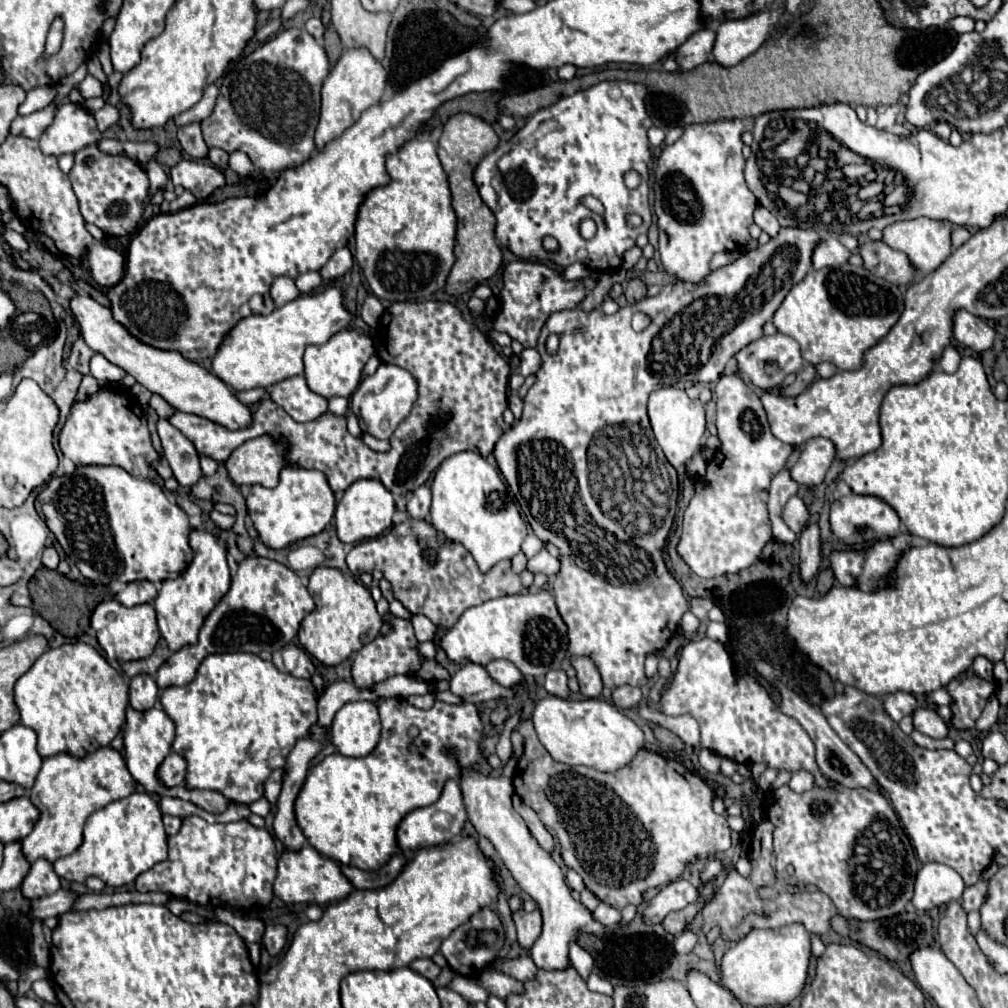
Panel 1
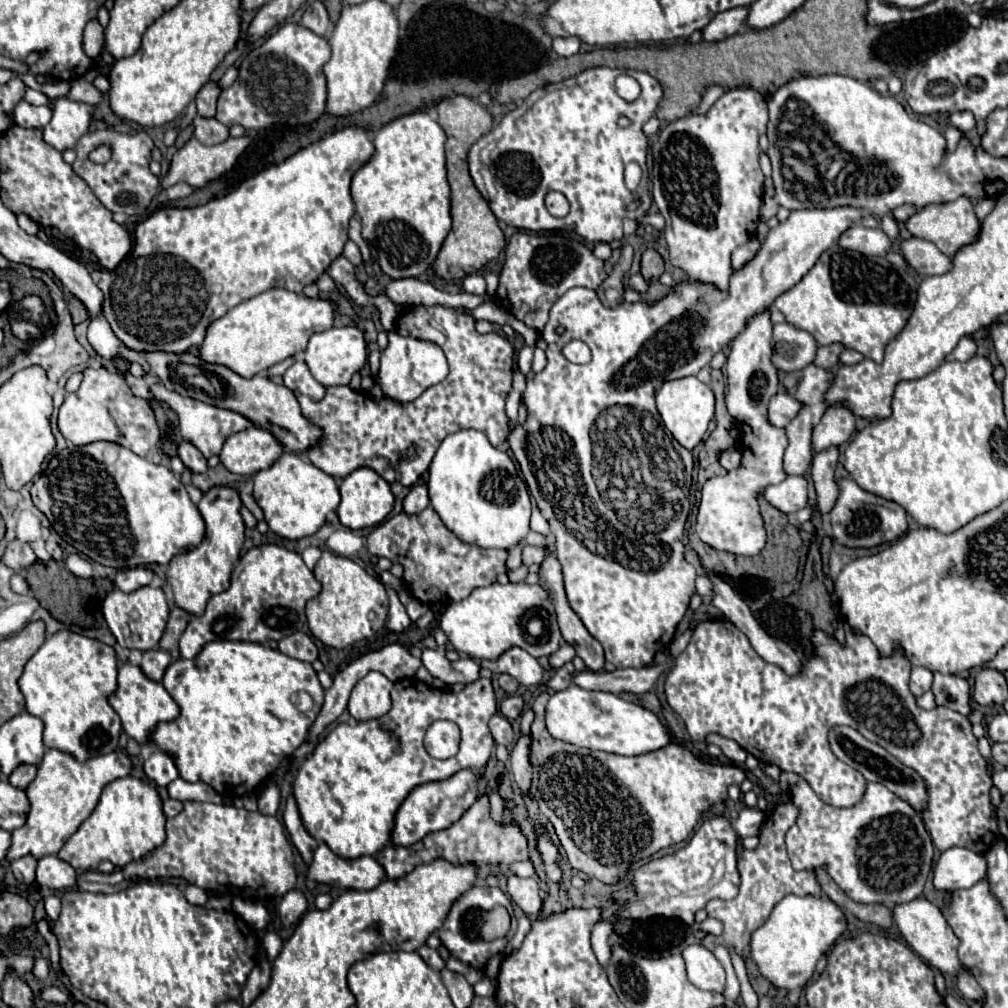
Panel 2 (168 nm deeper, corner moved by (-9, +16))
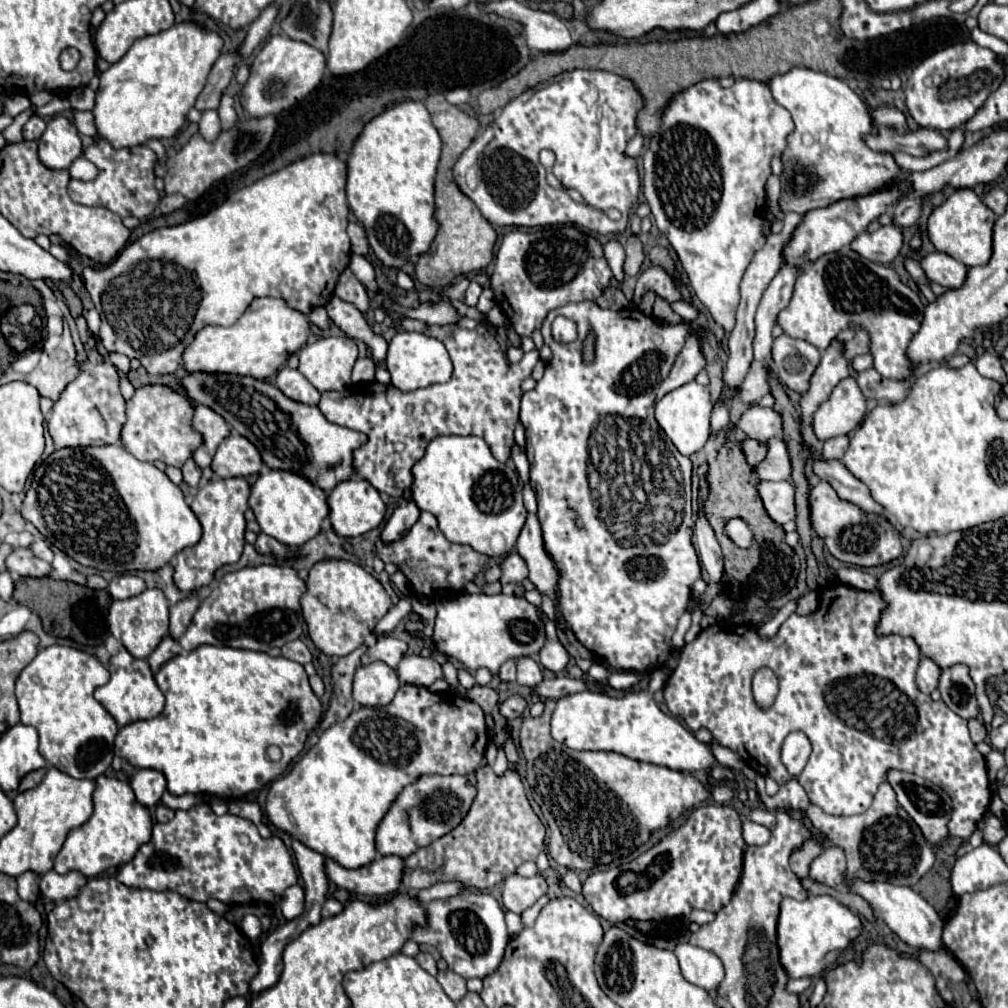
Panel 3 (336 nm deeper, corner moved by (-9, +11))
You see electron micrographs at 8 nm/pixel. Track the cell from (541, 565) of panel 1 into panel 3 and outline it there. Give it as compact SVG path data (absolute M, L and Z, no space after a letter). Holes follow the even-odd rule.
M510 553L504 557L504 561L500 563L502 569L502 577L500 583L520 583L528 573L526 573L526 563L522 561L522 557L518 557L518 553Z

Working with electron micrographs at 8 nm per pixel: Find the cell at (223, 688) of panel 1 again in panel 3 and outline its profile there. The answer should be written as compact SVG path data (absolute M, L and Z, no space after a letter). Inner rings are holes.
M200 645L186 655L176 655L166 661L154 673L154 679L166 697L162 715L120 727L114 739L114 753L128 759L136 769L162 771L172 795L202 793L236 799L260 791L282 775L290 761L304 749L308 733L316 727L322 713L322 705L310 689L304 667L286 657L270 657L260 651ZM270 745L282 749L282 759L276 763L266 755L266 747Z

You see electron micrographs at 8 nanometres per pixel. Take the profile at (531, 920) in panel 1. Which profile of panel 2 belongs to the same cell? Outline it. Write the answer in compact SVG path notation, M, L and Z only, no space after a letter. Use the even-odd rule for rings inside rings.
M508 876L508 894L510 898L524 910L526 916L540 916L542 912L542 898L536 878L518 878Z

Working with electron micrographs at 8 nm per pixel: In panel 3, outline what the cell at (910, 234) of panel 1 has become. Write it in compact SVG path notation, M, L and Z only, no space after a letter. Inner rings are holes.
M958 189L954 195L946 199L944 205L936 207L928 219L928 237L934 247L942 253L948 253L956 261L976 267L986 265L992 255L992 227L994 227L994 211L988 209L982 199L972 189Z

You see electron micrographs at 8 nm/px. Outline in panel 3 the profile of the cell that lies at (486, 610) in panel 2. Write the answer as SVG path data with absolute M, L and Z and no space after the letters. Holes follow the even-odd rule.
M476 593L476 595L450 597L450 599L438 603L438 615L436 615L436 623L434 623L432 641L434 641L434 645L426 645L422 649L422 655L424 657L428 657L434 651L438 651L446 659L458 661L470 673L476 673L478 669L484 667L492 675L496 675L498 669L500 669L500 665L506 659L538 653L542 649L542 645L546 643L546 633L544 633L544 621L538 617L538 609L534 605L530 605L524 597L502 595L502 593L498 593L498 595L482 595L482 593Z

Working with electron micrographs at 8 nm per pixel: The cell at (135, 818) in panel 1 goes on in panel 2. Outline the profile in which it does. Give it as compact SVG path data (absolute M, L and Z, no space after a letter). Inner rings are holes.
M134 776L110 782L94 812L82 822L78 832L60 848L58 858L76 870L96 870L102 860L110 860L116 868L140 860L144 854L166 842L166 816L156 786Z

